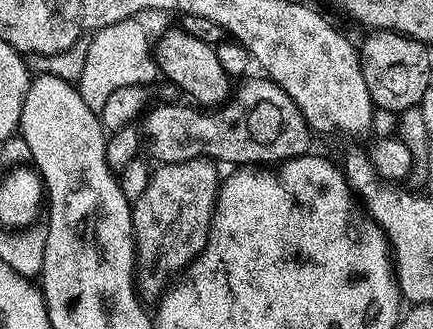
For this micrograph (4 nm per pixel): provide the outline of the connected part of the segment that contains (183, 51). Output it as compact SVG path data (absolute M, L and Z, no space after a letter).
M174 28L156 38L152 49L161 77L166 77L176 89L183 90L191 98L187 98L191 103L202 108L218 108L231 97L232 79L228 72L224 72L220 60L216 60L216 52L210 42L196 40L196 36Z

